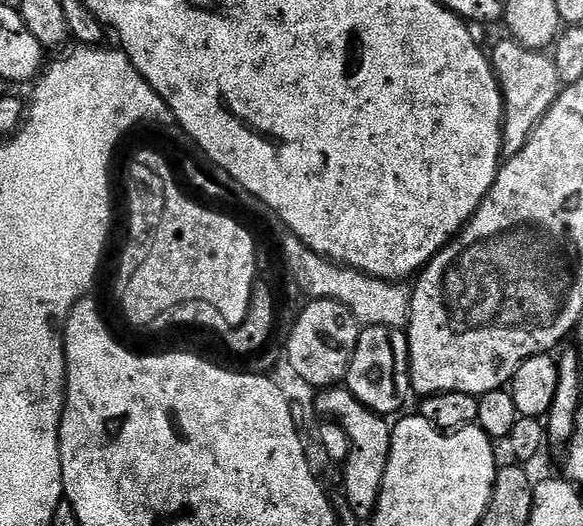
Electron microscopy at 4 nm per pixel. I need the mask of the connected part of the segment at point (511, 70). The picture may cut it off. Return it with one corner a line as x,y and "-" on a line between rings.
503,38
489,53
490,62
494,65
494,73
502,88
504,102
504,118
502,119
502,158
503,161
516,158
520,150
528,142
534,127
548,114
550,107
556,102
564,85
554,65
553,55
545,51
537,52
517,44
514,40

